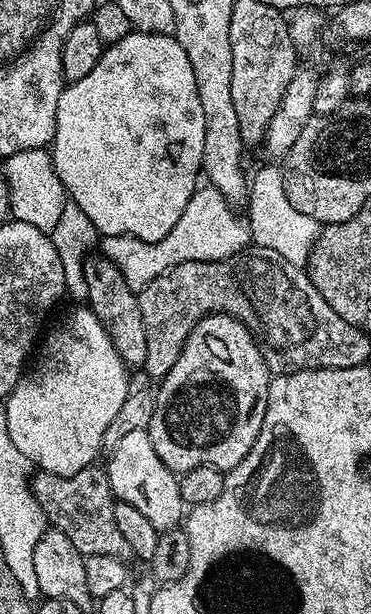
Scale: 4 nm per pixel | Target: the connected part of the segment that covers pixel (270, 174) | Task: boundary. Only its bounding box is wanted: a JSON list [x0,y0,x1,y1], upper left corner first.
[247,165,322,266]

